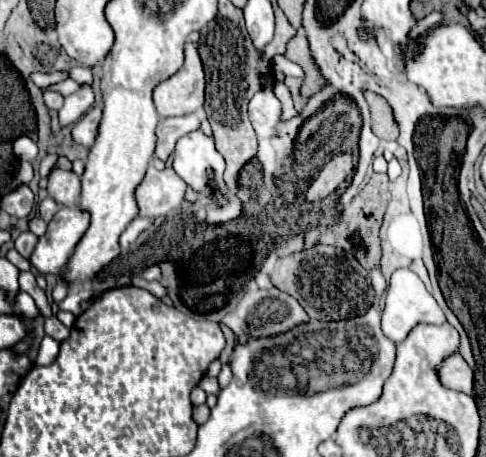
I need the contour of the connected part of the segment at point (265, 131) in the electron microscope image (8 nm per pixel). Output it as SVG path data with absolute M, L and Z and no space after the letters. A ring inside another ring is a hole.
M261 90L249 102L249 118L259 136L271 138L281 122L281 102L271 90Z

